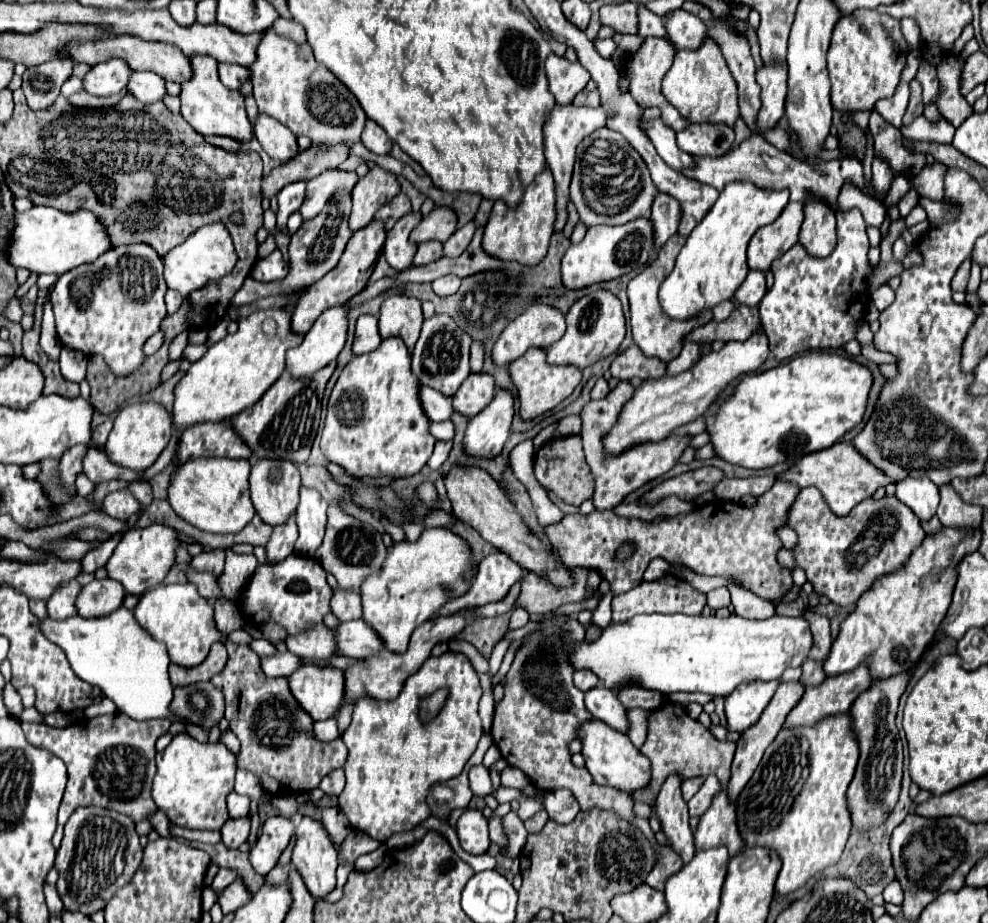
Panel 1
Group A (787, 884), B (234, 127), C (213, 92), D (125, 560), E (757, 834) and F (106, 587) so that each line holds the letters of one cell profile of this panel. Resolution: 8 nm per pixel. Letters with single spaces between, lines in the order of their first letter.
A E
B C
D
F

